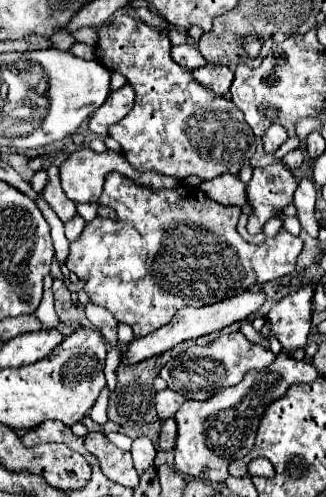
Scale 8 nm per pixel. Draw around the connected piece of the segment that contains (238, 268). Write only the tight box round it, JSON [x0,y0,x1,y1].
[65,173,303,337]

